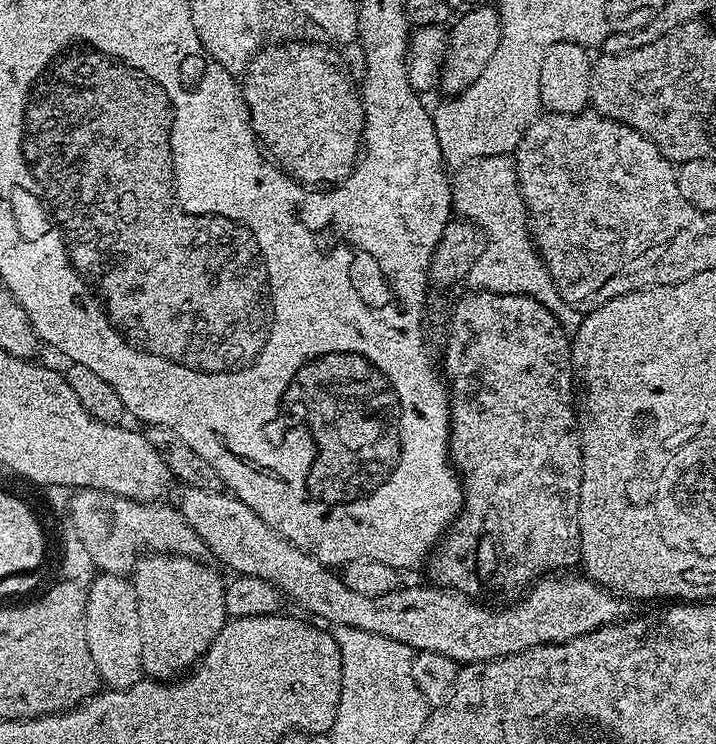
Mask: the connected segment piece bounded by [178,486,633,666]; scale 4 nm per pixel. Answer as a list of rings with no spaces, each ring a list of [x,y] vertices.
[[[187,486],[179,490],[181,492],[178,507],[185,522],[194,530],[194,534],[198,534],[198,538],[202,538],[206,552],[213,556],[211,559],[217,565],[225,564],[230,570],[229,573],[250,576],[254,580],[265,580],[287,599],[289,596],[298,607],[313,612],[317,616],[313,617],[325,625],[336,628],[354,626],[358,630],[366,630],[370,634],[378,634],[394,642],[407,644],[416,652],[434,650],[434,654],[446,654],[446,658],[456,661],[460,666],[501,660],[504,656],[515,656],[517,652],[536,648],[539,644],[561,644],[590,634],[606,624],[619,624],[633,615],[631,599],[597,584],[595,579],[584,574],[545,574],[533,583],[536,585],[517,604],[512,604],[509,608],[487,608],[484,602],[477,602],[471,596],[464,596],[458,591],[439,586],[402,586],[382,596],[358,594],[358,590],[350,590],[345,586],[343,579],[335,571],[318,562],[309,552],[303,552],[286,538],[279,536],[270,526],[266,526],[266,522],[262,522],[262,518],[258,518],[258,514],[254,514],[254,510],[250,510],[250,506],[246,506],[246,502],[242,502],[238,497],[224,490],[211,492]]]

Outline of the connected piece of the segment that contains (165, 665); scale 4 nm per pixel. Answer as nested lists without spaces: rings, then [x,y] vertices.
[[[148,552],[137,559],[134,585],[138,620],[141,622],[142,666],[145,677],[170,681],[183,676],[200,661],[210,642],[214,642],[218,630],[222,630],[222,626],[230,619],[224,597],[225,577],[220,577],[211,563],[203,564],[202,561],[200,558],[171,552]]]

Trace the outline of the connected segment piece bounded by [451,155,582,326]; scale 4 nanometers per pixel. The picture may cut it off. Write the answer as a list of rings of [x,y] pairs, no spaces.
[[[511,155],[491,156],[481,160],[472,160],[469,164],[463,165],[460,172],[451,181],[452,186],[452,207],[465,220],[471,220],[480,229],[485,241],[482,254],[478,262],[468,271],[466,277],[467,287],[482,292],[497,292],[498,294],[514,294],[515,296],[529,296],[547,306],[561,324],[575,326],[580,323],[582,316],[577,309],[571,308],[560,296],[556,289],[554,278],[550,270],[544,265],[544,260],[536,251],[536,243],[530,238],[528,227],[528,211],[524,209],[524,199],[520,193],[520,186],[516,183],[516,166]]]

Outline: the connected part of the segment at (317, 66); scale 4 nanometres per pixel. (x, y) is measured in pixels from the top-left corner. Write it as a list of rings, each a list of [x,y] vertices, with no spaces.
[[[288,42],[283,45],[285,48],[265,47],[256,53],[242,76],[244,104],[257,141],[271,153],[283,171],[305,186],[335,186],[354,171],[362,152],[362,96],[357,85],[356,88],[352,85],[347,70],[340,65],[339,54],[331,52],[327,43],[300,43]]]

